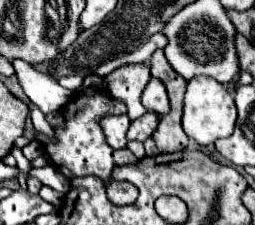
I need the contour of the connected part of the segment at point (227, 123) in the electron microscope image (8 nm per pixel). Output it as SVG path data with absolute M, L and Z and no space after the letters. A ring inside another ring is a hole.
M195 77L189 81L183 109L183 129L189 137L193 137L199 145L215 143L221 137L231 137L235 119L237 119L235 101L225 85L217 83L211 77Z

